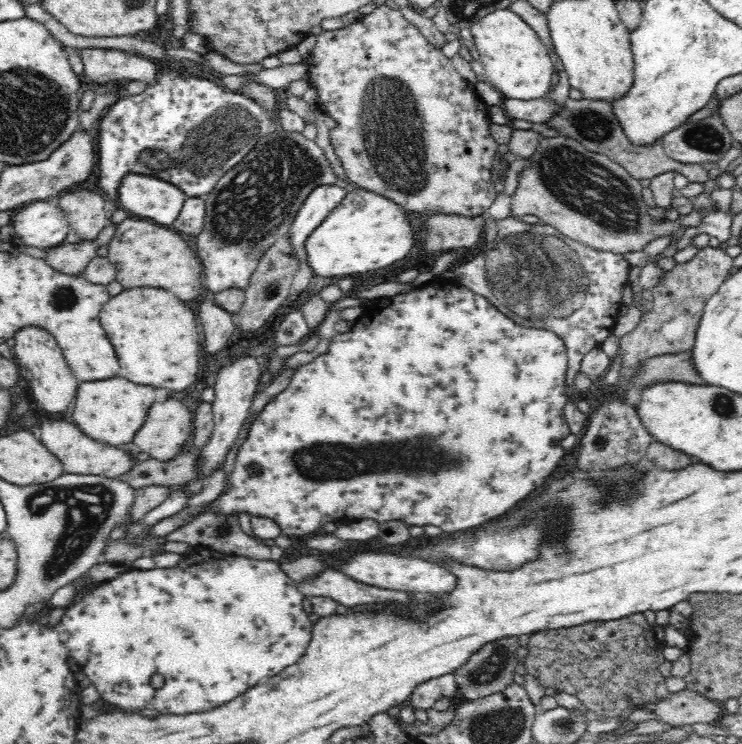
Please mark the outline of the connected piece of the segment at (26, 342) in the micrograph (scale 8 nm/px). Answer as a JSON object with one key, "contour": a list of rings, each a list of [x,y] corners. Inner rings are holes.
{"contour":[[[26,326],[26,328],[18,330],[14,334],[14,340],[12,355],[16,356],[19,364],[32,374],[30,386],[36,404],[40,404],[43,410],[50,414],[64,414],[68,410],[68,406],[72,406],[72,402],[74,402],[74,396],[78,392],[78,382],[76,382],[74,374],[70,372],[57,340],[39,326]]]}

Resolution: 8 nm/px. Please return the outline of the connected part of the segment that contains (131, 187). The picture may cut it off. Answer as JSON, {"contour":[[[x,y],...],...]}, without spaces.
{"contour":[[[126,174],[118,188],[118,206],[131,216],[171,228],[187,195],[177,186],[145,174]]]}

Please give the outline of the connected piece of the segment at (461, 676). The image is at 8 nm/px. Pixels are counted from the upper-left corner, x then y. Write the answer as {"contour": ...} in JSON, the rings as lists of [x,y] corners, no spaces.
{"contour":[[[508,636],[508,638],[498,638],[488,644],[484,644],[468,658],[464,666],[458,670],[453,670],[459,694],[464,699],[479,699],[503,691],[509,684],[514,683],[514,670],[521,659],[518,636]]]}

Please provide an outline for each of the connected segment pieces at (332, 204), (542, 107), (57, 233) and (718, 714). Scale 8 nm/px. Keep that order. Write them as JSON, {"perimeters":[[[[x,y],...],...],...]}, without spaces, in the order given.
{"perimeters":[[[[322,184],[310,192],[304,206],[298,210],[289,230],[289,241],[299,262],[308,260],[306,238],[314,232],[322,220],[344,200],[348,190],[336,184]]],[[[505,97],[502,104],[505,114],[511,119],[526,120],[526,122],[544,123],[559,109],[550,98],[543,97],[534,100],[518,100]]],[[[34,201],[18,208],[12,216],[17,242],[49,249],[66,240],[70,231],[64,211],[57,201]]],[[[688,689],[669,693],[668,698],[662,702],[648,702],[640,708],[652,710],[657,714],[658,720],[672,727],[689,727],[696,722],[714,724],[725,714],[721,702]]]]}

